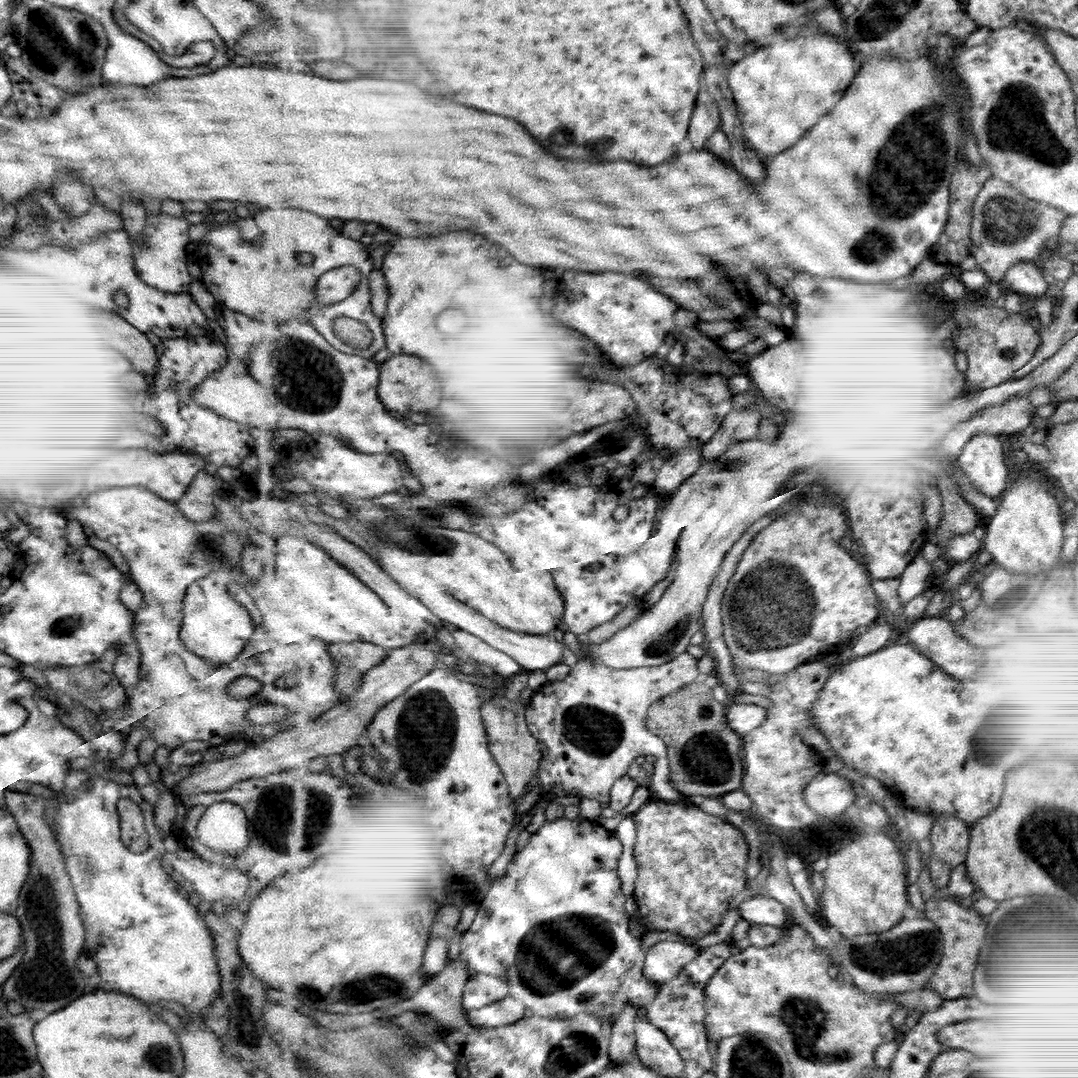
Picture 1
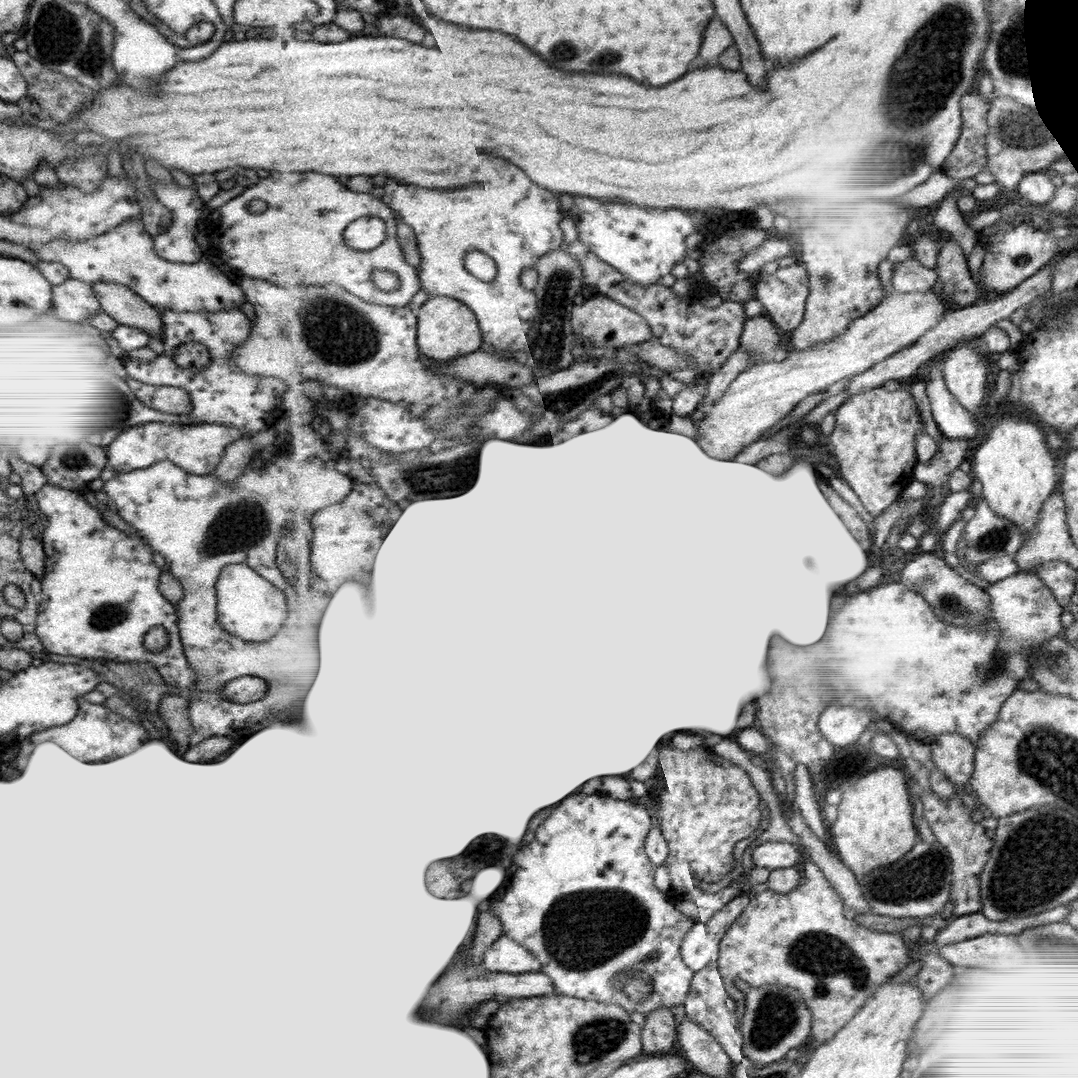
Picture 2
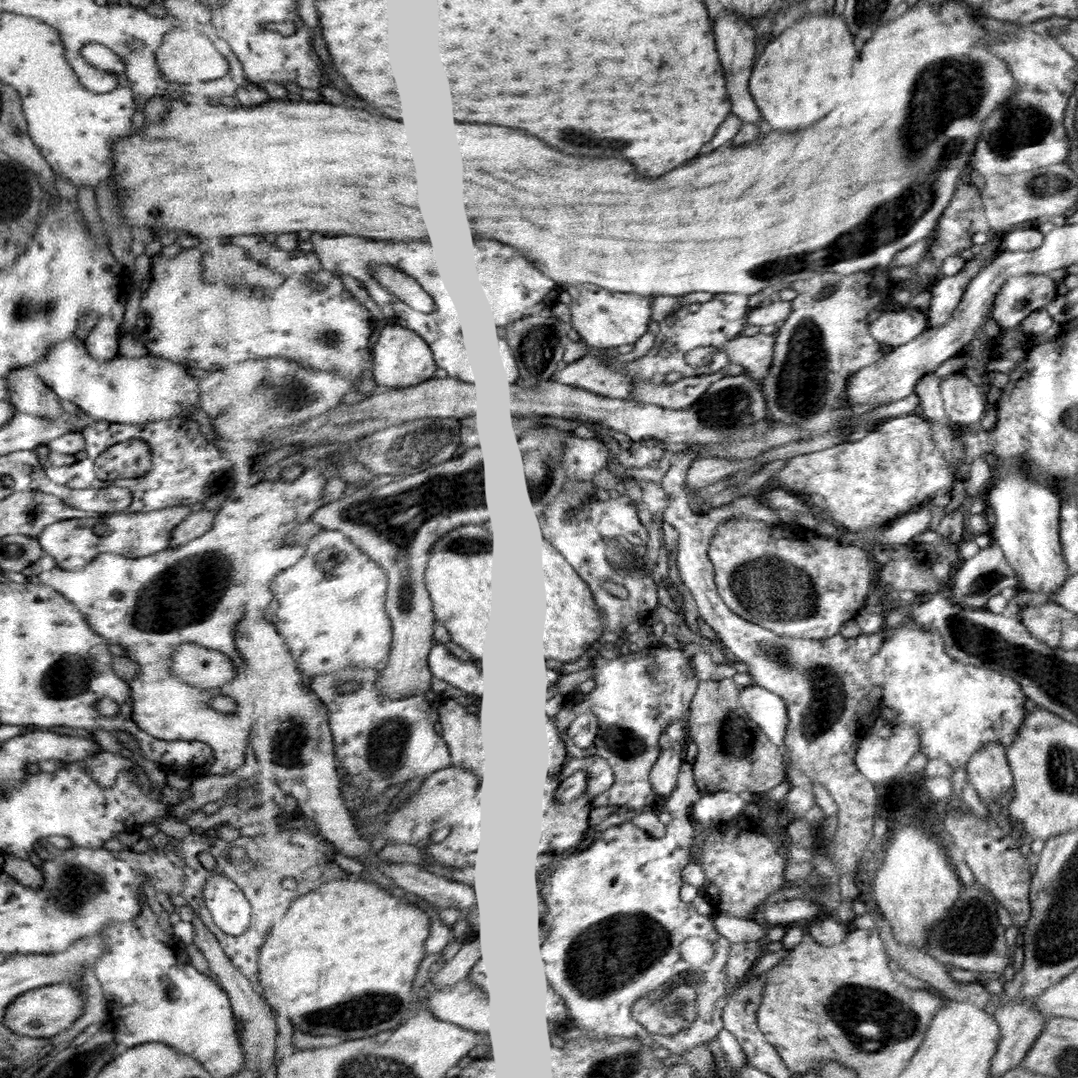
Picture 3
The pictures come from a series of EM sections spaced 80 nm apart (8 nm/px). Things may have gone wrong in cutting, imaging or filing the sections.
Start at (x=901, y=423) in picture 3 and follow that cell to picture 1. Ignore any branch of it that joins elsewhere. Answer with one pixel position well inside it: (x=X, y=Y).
(x=886, y=509)

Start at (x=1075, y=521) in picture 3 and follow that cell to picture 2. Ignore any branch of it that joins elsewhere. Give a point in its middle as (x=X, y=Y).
(x=1052, y=541)

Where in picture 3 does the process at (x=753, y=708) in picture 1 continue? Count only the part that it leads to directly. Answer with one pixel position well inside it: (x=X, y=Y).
(x=769, y=710)

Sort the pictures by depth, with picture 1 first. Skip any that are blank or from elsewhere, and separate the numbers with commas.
1, 2, 3

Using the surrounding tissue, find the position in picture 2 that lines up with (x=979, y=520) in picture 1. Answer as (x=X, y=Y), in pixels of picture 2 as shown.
(x=965, y=451)

